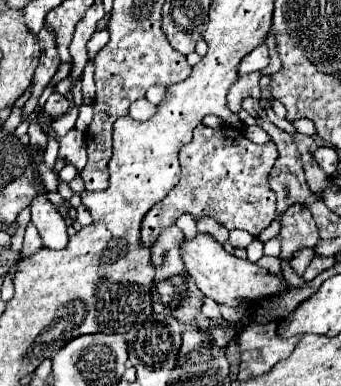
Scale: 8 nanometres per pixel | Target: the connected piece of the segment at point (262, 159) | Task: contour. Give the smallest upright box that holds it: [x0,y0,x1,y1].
[139,125,277,247]

